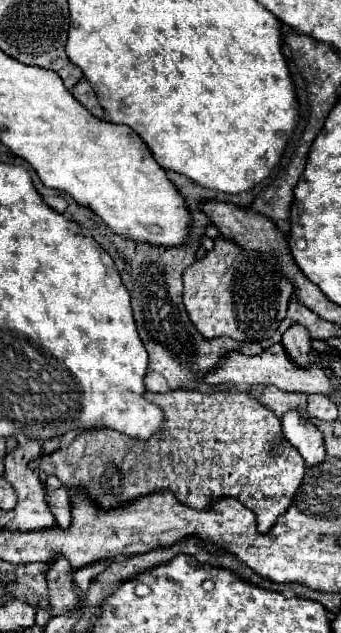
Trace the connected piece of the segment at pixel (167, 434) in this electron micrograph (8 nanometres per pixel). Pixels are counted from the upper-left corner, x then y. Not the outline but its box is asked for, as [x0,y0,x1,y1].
[30,390,306,534]

